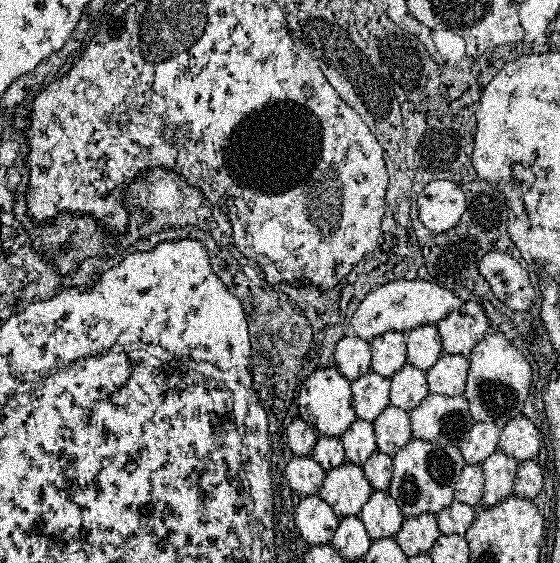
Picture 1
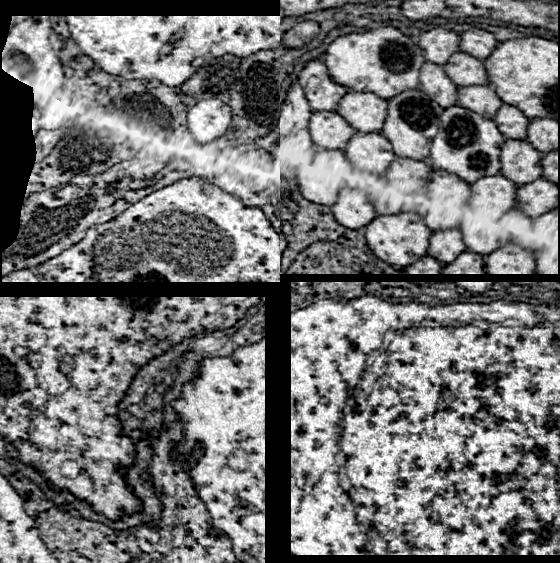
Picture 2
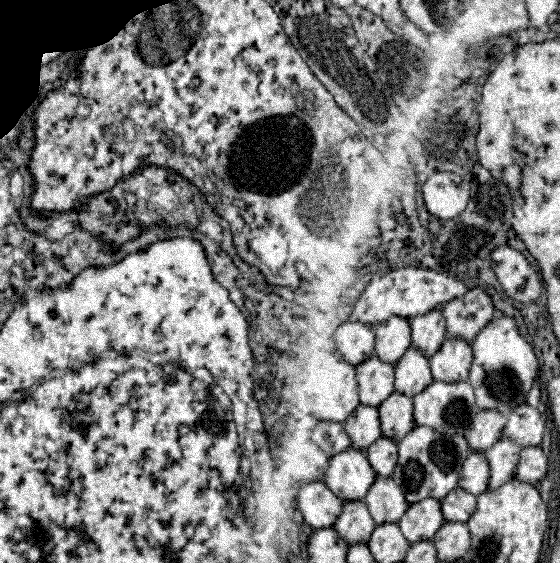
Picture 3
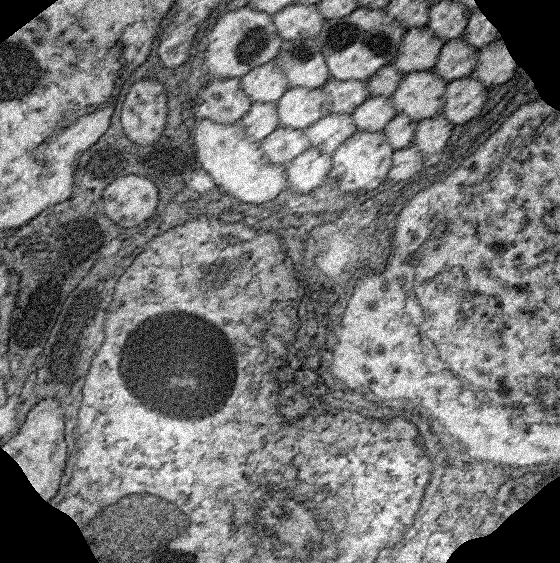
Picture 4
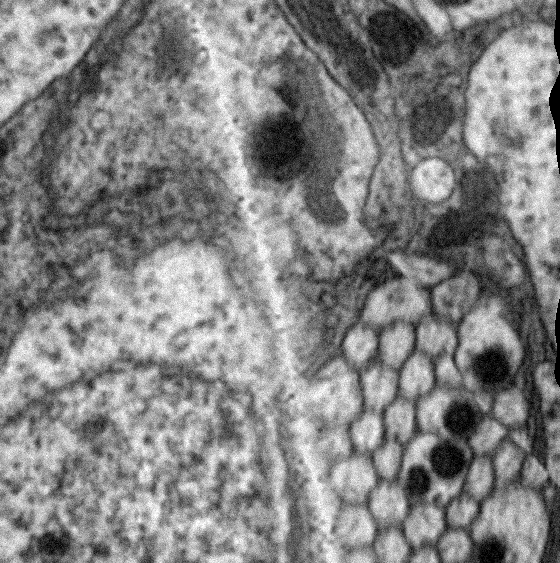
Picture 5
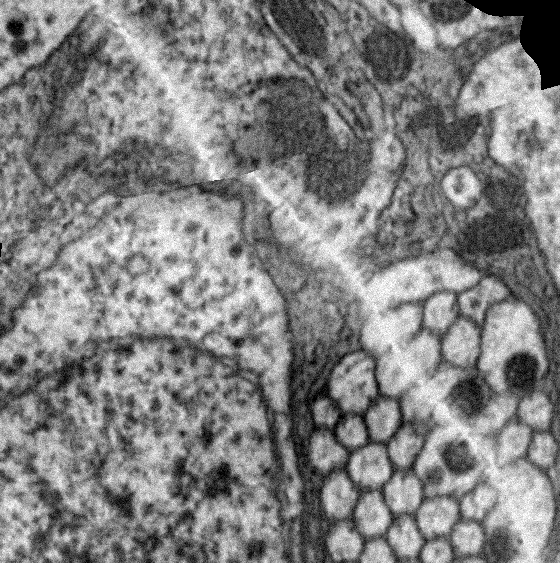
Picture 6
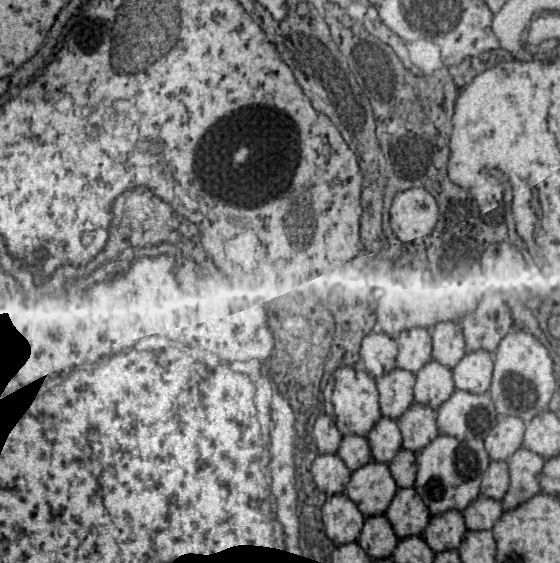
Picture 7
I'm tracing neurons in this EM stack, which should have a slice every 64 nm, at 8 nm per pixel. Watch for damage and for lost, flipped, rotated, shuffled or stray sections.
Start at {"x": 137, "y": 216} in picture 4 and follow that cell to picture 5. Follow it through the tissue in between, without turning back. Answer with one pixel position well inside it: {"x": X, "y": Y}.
{"x": 434, "y": 181}

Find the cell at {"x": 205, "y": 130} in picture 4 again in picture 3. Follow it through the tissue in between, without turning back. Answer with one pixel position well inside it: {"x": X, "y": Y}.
{"x": 408, "y": 293}

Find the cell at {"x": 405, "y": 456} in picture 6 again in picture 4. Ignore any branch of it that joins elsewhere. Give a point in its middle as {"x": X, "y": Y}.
{"x": 387, "y": 78}

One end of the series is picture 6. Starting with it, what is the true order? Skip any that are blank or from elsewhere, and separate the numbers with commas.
6, 2, 5, 3, 1, 7, 4

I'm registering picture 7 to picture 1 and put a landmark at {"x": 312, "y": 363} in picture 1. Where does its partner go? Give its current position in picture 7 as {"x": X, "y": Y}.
{"x": 338, "y": 355}

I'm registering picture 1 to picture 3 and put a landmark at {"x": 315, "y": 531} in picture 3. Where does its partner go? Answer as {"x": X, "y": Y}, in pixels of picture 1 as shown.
{"x": 312, "y": 540}

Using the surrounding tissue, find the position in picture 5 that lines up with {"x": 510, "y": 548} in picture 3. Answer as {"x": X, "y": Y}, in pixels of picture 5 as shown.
{"x": 514, "y": 557}

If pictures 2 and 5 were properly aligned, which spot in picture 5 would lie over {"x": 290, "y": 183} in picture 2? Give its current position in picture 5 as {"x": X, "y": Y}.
{"x": 380, "y": 273}

